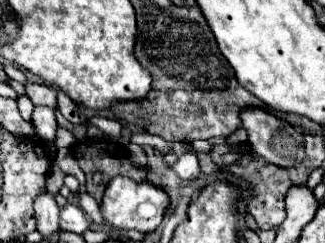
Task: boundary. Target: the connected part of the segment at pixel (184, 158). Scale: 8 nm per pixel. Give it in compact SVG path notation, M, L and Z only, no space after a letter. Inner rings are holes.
M187 148L187 152L181 154L177 158L177 162L173 164L173 170L183 180L195 180L195 178L199 178L201 170L199 170L199 160L197 160L195 152L191 148Z

